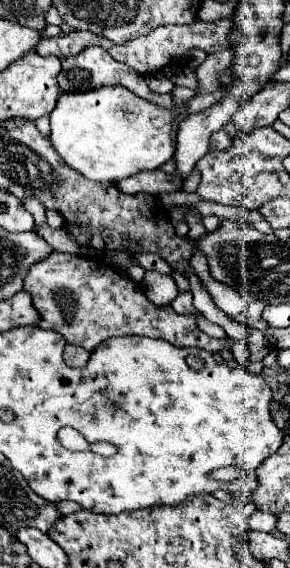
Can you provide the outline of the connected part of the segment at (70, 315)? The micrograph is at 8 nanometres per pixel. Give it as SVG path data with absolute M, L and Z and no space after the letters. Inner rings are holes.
M53 252L49 258L37 262L33 270L29 270L25 278L25 292L29 292L35 310L41 314L41 328L59 332L69 344L81 346L91 352L97 344L113 336L137 334L167 340L179 348L203 348L207 352L217 352L219 342L221 350L229 348L227 340L217 340L201 332L195 324L195 318L189 314L177 314L171 306L155 306L149 298L139 290L139 286L115 272L113 268L101 266L97 260L79 258L71 254ZM61 290L67 290L65 296L59 296Z

